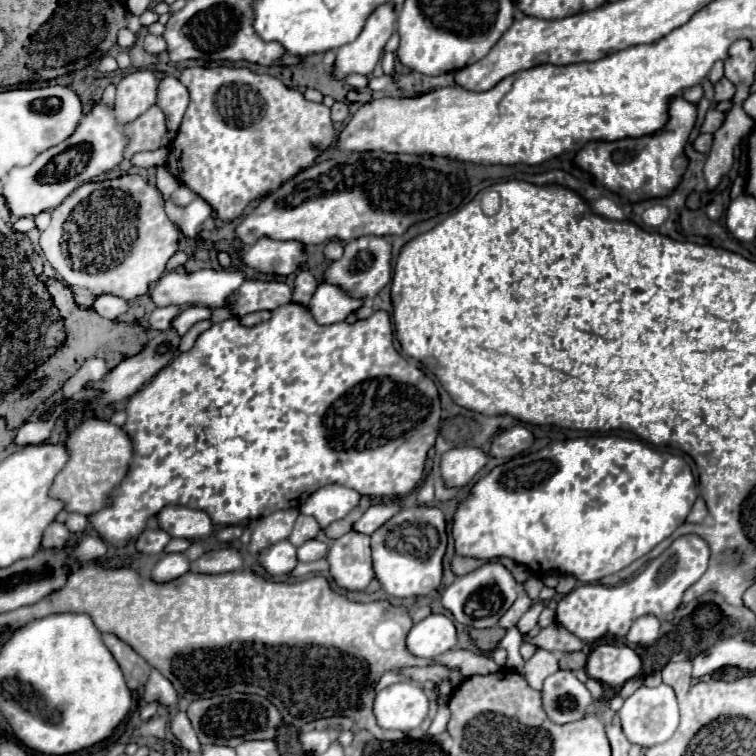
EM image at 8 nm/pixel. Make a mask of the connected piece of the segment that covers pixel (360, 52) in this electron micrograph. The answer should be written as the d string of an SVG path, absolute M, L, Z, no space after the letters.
M382 4L368 18L360 36L336 50L336 62L332 76L336 80L346 80L350 74L370 74L378 64L388 38L392 36L396 14L392 4Z

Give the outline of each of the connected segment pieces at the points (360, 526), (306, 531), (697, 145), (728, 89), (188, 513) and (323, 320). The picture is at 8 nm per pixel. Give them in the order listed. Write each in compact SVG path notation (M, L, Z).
M376 504L376 506L370 506L362 514L362 518L352 526L352 530L354 532L360 532L360 534L372 534L384 522L388 522L398 510L400 510L398 504Z
M300 514L294 522L294 530L292 530L292 536L288 538L294 546L302 546L304 542L316 538L320 532L320 524L316 522L314 516L306 516L306 514Z
M700 134L694 142L692 142L694 150L696 152L702 152L702 154L708 154L710 146L712 146L712 134Z
M722 78L722 80L718 80L718 82L714 84L714 100L716 100L716 102L726 102L726 100L730 100L732 96L734 96L734 86L732 86L730 80Z
M164 506L156 518L160 528L172 538L202 540L212 532L212 520L208 518L208 514L202 510L192 510L188 506Z
M322 282L314 292L308 310L316 318L318 324L334 324L344 320L350 312L358 310L366 304L366 298L354 298L344 292L340 286Z

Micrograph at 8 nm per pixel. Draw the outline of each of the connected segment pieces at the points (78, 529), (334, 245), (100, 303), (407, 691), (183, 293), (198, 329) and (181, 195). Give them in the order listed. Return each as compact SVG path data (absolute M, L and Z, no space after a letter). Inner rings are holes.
M72 512L72 514L68 516L68 520L66 520L66 526L68 526L70 532L74 532L74 534L82 534L82 532L86 530L86 526L88 526L88 516Z
M338 240L328 242L328 244L326 244L326 248L324 248L324 256L326 256L330 262L340 260L340 258L342 258L342 254L344 254L344 248L342 248L342 244L340 244Z
M102 294L94 300L94 304L90 306L92 310L96 310L100 316L108 318L108 320L116 320L128 306L126 306L126 300L118 298L118 296L112 296L112 294Z
M398 682L380 690L374 698L374 716L380 728L405 731L413 740L424 739L432 722L428 698L422 688L412 682ZM420 722L422 729L417 731L415 728Z
M230 268L230 270L196 270L196 272L168 272L164 274L154 288L150 290L150 298L156 306L170 306L170 304L202 304L210 308L222 308L224 300L230 292L238 290L238 286L244 282L244 276L240 270Z
M208 320L194 324L194 326L192 326L192 328L190 328L190 330L188 330L184 336L182 336L178 350L180 350L180 352L186 352L186 350L190 350L190 348L194 346L194 342L196 342L198 334L202 334L202 332L204 332L208 326L210 326L210 322L208 322Z
M180 184L180 188L172 194L172 200L178 206L188 206L194 198L196 198L196 194L192 194L192 190L188 186L184 186L184 184Z

